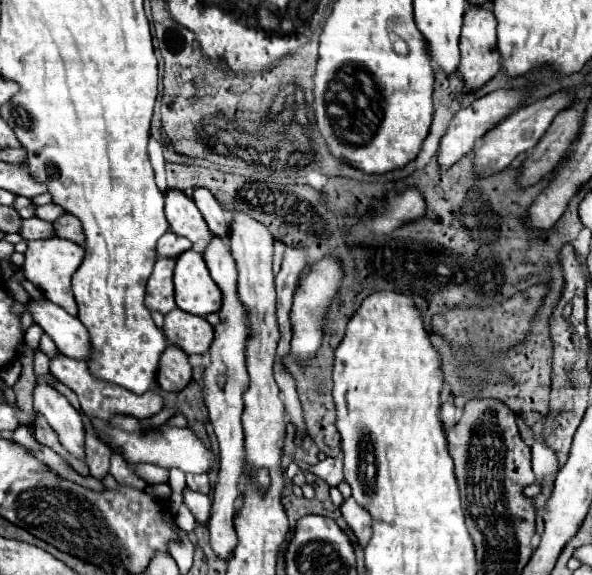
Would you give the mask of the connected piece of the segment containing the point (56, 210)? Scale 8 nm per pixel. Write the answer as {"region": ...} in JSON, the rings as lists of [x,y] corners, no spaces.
{"region":[[[49,203],[49,205],[41,205],[41,207],[37,207],[37,211],[35,211],[35,215],[39,217],[39,219],[45,219],[45,221],[55,221],[57,217],[61,217],[65,211],[59,207],[59,205],[53,205],[53,203]]]}

